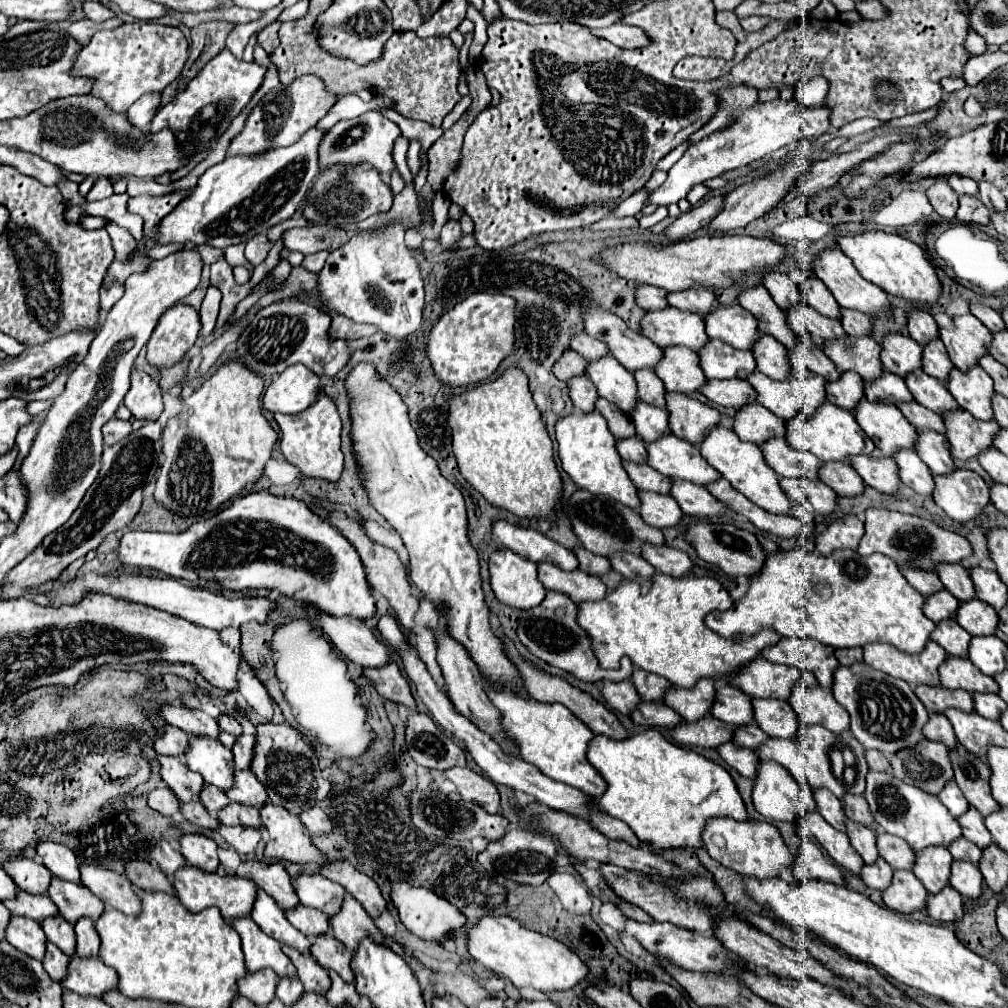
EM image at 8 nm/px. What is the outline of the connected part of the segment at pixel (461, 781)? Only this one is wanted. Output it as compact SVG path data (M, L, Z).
M452 767L448 771L444 771L444 777L450 779L460 795L466 801L472 801L480 807L484 807L488 813L498 813L500 811L500 795L496 791L496 785L492 781L488 781L486 777L482 777L480 773L476 773L470 767Z

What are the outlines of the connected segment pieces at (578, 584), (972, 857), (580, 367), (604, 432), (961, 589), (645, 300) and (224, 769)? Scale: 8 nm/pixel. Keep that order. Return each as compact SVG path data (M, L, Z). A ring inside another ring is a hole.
M540 563L538 565L538 579L540 579L540 583L544 583L546 589L562 591L574 603L600 601L600 599L604 599L604 595L608 591L606 585L594 575L588 575L580 569L564 571L564 569L560 569L556 565L550 565L550 563Z
M960 837L956 843L950 843L948 851L952 853L954 859L964 859L964 861L970 861L970 863L978 863L980 855L982 855L982 849L976 847L976 845L972 845L964 837Z
M568 349L564 351L564 355L552 365L552 371L554 375L560 379L560 381L568 381L570 377L574 375L584 375L584 367L586 367L586 361L576 355L576 351Z
M598 411L570 413L560 417L556 421L556 441L562 469L578 487L596 495L608 495L630 509L636 509L640 505L638 489L630 481L628 473L622 467L622 459L616 453L616 439L608 431L606 419Z
M942 563L942 565L936 565L934 571L940 577L944 589L948 589L956 599L968 601L968 599L972 599L976 595L974 585L970 581L970 575L962 565L958 565L958 563L956 565L954 563Z
M638 285L636 287L636 303L638 303L638 307L642 307L646 311L668 307L664 289L658 289L652 285Z
M190 735L186 747L186 765L200 773L208 785L230 789L234 783L234 759L232 751L226 749L218 739L208 739L204 735Z

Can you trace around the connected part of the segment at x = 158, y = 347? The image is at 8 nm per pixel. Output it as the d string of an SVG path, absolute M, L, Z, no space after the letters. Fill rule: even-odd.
M176 303L158 321L148 345L146 359L160 369L180 361L196 343L200 331L200 315L194 307Z

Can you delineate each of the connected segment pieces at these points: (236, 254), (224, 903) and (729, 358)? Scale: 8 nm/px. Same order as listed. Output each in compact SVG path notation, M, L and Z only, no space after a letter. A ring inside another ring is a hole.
M245 244L231 245L225 249L225 258L232 266L245 266L247 269L252 270L252 264L246 259L242 248L245 248Z
M184 865L180 871L176 871L172 875L172 885L174 885L176 897L180 899L180 903L188 911L198 913L198 911L208 909L208 907L218 907L226 921L250 915L254 899L256 899L256 885L252 881L236 877L236 875L208 873L208 871L202 871L198 867L192 867L192 865Z
M708 339L708 343L696 353L706 379L742 379L752 373L756 365L752 351L734 349L716 339Z

